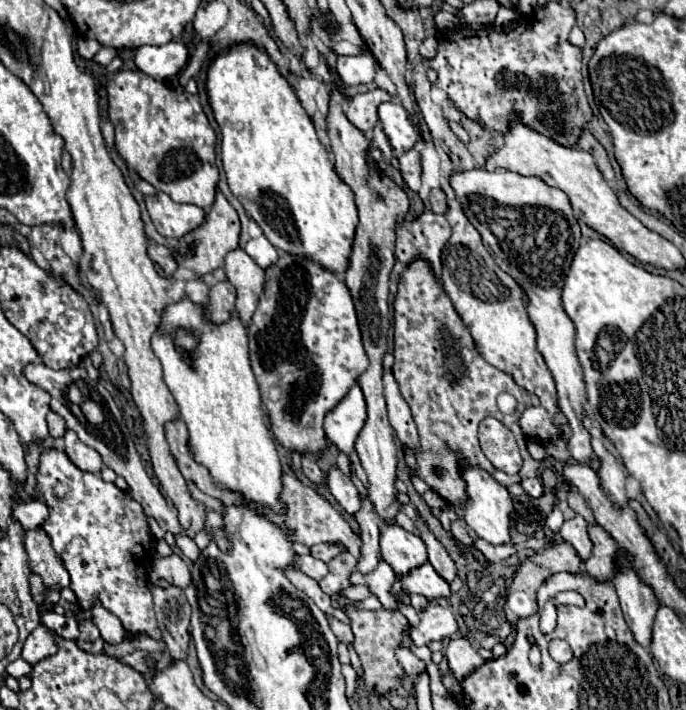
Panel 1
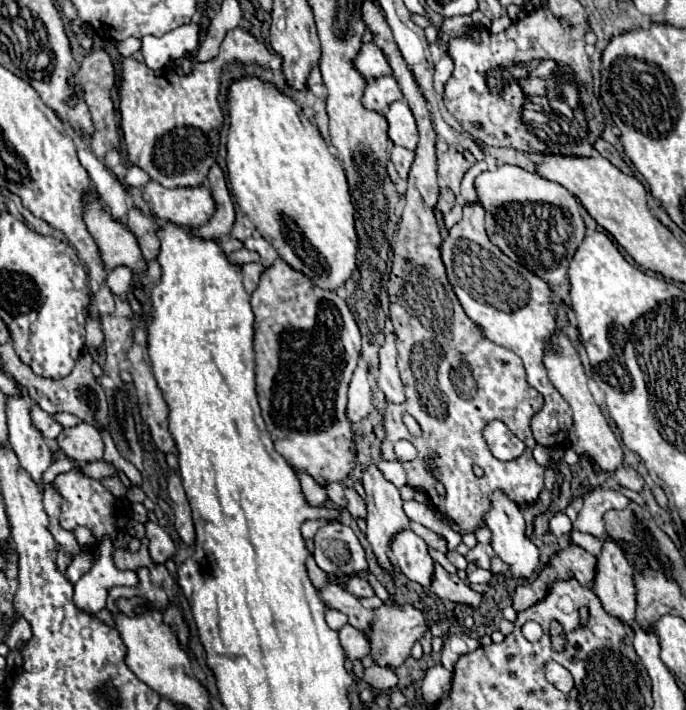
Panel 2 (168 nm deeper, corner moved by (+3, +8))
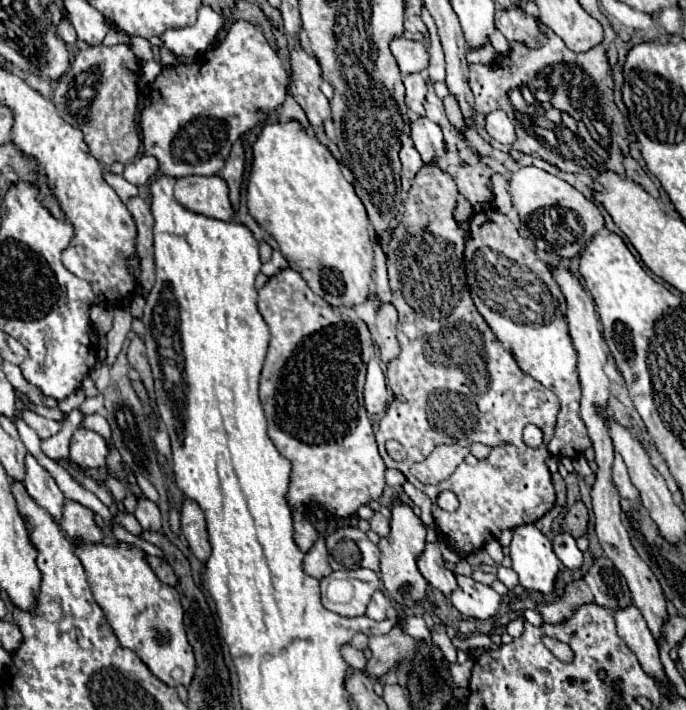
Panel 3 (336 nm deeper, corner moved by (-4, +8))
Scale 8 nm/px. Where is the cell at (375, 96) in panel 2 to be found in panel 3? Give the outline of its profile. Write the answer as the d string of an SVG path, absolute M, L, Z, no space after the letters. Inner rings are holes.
M417 73L405 75L403 85L405 85L405 105L407 105L407 109L415 111L417 115L425 115L425 111L423 111L423 99L425 99L425 93L427 93L425 79Z

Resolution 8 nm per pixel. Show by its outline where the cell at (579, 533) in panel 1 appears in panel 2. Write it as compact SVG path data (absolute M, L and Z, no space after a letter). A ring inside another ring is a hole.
M596 487L584 495L584 505L574 521L574 529L582 533L590 533L596 537L604 535L604 513L610 509L624 509L628 505L628 497L614 489Z

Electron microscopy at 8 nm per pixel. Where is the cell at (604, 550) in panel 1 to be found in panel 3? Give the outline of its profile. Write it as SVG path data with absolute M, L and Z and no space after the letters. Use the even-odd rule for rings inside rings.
M635 603L627 605L625 609L613 611L613 617L617 621L619 637L631 647L631 651L637 655L643 669L655 679L659 679L659 675L665 675L663 665L659 663L659 651L655 647L655 637L651 635L647 621L643 619Z

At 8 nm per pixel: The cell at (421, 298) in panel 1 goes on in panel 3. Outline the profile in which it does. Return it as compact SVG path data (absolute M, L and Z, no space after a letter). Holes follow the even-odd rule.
M437 157L425 163L413 179L413 185L405 199L405 213L401 223L393 229L389 251L387 251L387 267L389 267L389 285L393 293L393 305L399 311L399 331L397 339L401 343L401 355L395 365L389 365L387 379L393 387L395 395L403 395L403 401L395 399L389 405L387 415L379 423L377 431L377 445L379 453L385 461L385 467L399 469L409 483L413 483L419 491L423 491L433 501L433 517L439 529L439 535L453 545L461 555L467 555L475 549L481 549L487 541L497 539L497 535L505 529L519 527L523 523L535 523L541 519L553 505L555 505L555 491L551 483L551 473L545 465L547 441L553 435L559 399L539 381L535 381L529 373L525 373L515 357L495 339L493 331L479 315L477 307L471 301L465 269L463 269L463 247L465 247L465 231L453 219L457 199L457 185L449 173L445 173L437 165ZM525 425L537 425L543 431L545 443L539 449L529 449L521 433ZM397 439L405 451L407 459L397 463L385 451L385 441ZM473 443L483 443L491 447L487 459L479 461L473 455L467 455L463 463L455 469L455 473L439 483L439 485L425 485L411 475L411 465L417 461L425 461L429 453L437 445L461 445L471 447ZM449 489L459 499L459 509L453 513L443 511L437 505L437 495Z

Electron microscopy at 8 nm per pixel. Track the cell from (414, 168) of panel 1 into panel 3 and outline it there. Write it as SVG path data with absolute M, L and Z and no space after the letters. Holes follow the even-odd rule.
M401 132L399 135L399 140L401 141L401 151L399 151L399 157L401 157L401 163L403 163L403 175L407 179L413 179L415 173L423 167L423 161L415 149L411 137Z

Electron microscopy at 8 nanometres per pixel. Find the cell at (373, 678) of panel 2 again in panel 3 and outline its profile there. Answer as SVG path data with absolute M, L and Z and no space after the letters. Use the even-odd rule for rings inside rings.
M351 645L343 647L343 657L347 659L347 663L349 663L353 669L359 669L359 671L363 671L363 669L367 667L367 659L365 659L363 651L357 651L357 649L353 649Z

